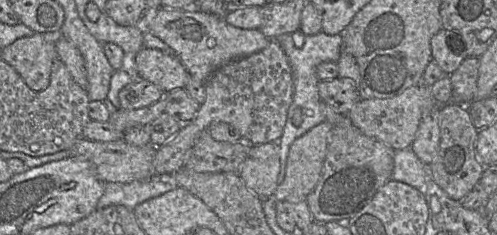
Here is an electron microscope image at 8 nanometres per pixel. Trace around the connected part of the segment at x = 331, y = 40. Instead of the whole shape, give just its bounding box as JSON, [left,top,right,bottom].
[274,31,342,184]

